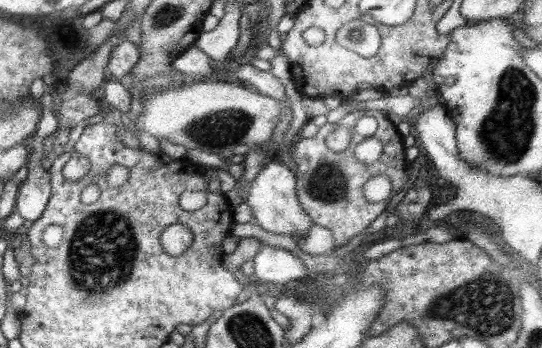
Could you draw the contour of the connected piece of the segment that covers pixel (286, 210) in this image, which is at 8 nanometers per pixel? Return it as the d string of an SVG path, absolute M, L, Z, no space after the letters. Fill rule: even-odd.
M270 161L249 185L245 202L252 208L254 220L263 230L290 236L295 240L298 240L301 234L308 234L314 222L298 203L296 175L284 163Z

